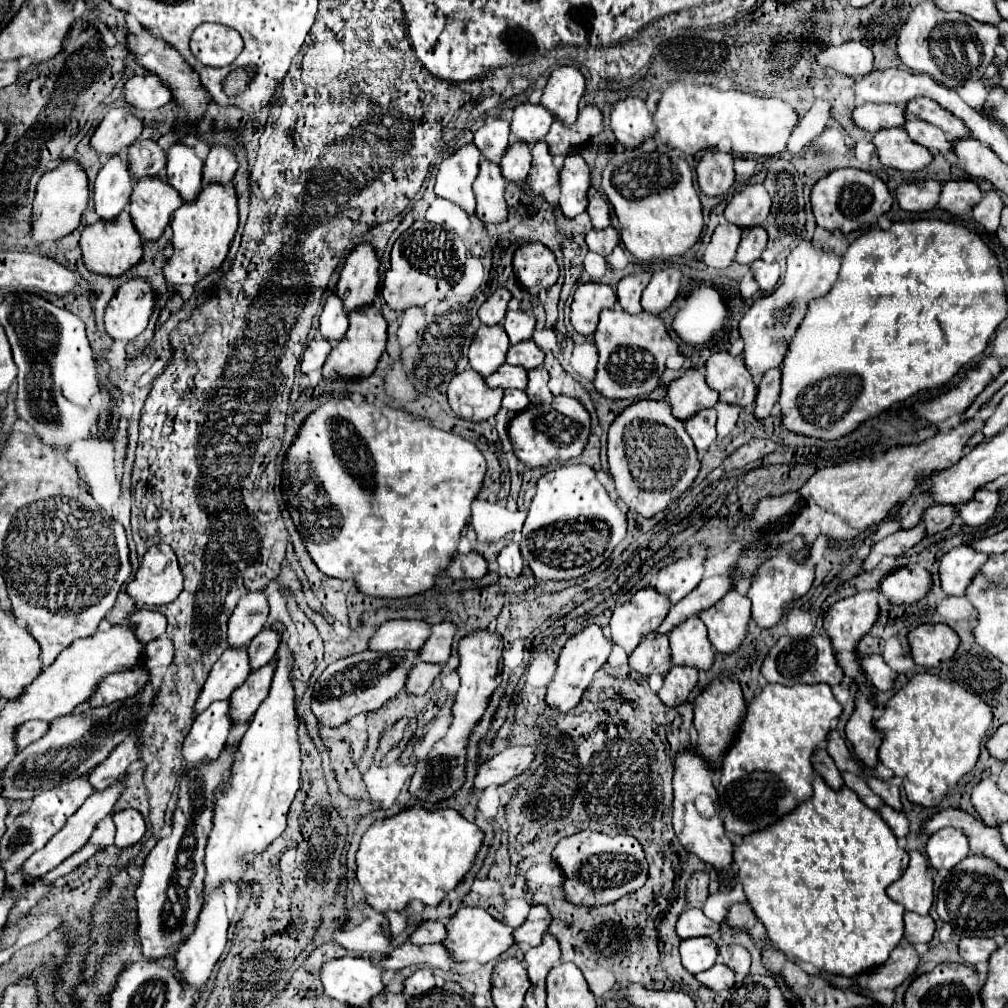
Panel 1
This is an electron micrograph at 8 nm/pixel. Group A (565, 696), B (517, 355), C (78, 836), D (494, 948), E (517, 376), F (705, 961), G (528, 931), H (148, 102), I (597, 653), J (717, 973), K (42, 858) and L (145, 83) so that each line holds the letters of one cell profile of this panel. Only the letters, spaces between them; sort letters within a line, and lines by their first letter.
A I
B
C K
D
E
F
G
H L
J

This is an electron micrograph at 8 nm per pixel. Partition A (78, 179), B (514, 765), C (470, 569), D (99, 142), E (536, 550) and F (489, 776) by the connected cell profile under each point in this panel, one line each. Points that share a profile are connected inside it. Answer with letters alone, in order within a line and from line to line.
A
B F
C
D
E

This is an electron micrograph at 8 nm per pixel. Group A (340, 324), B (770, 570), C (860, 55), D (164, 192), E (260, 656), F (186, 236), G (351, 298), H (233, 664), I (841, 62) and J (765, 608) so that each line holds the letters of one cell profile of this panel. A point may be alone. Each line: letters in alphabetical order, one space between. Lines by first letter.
A
B J
C I
D
E
F
G
H

